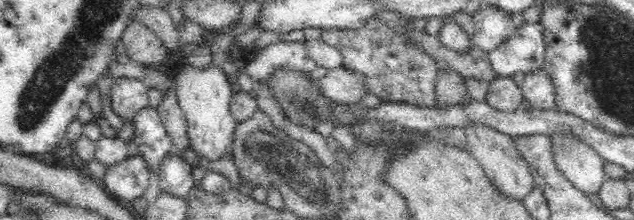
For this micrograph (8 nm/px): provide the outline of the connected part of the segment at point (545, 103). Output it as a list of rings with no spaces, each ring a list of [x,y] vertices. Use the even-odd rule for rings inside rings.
[[[535,68],[527,72],[520,85],[520,90],[529,108],[555,109],[555,86],[544,69]]]

